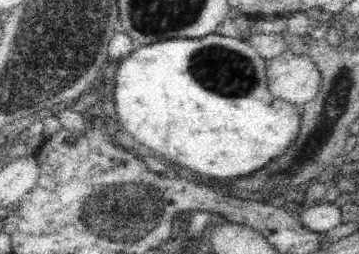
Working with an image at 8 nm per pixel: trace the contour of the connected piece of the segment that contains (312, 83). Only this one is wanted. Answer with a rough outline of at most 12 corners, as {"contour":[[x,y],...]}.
{"contour":[[289,50],[266,61],[269,92],[304,106],[321,75]]}

